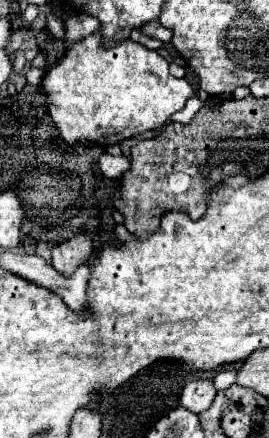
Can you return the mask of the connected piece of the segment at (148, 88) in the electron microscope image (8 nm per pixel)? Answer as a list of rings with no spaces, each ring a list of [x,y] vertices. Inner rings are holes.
[[[92,33],[84,37],[80,43],[76,43],[66,57],[54,65],[46,77],[44,77],[44,93],[48,95],[48,111],[60,129],[62,137],[68,143],[76,141],[94,141],[100,145],[112,145],[120,143],[124,139],[130,139],[134,135],[140,135],[150,129],[160,129],[168,117],[176,111],[180,111],[196,91],[186,79],[176,79],[168,73],[168,63],[164,57],[160,57],[156,51],[146,49],[144,45],[136,41],[122,41],[116,47],[106,49],[100,43],[100,33]]]

